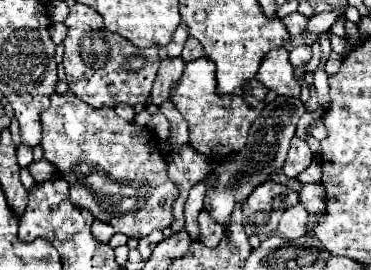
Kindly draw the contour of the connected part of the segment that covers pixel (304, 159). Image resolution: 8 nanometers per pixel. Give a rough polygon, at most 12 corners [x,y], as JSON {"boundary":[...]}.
{"boundary":[[294,136],[284,174],[296,178],[310,162],[312,152]]}

